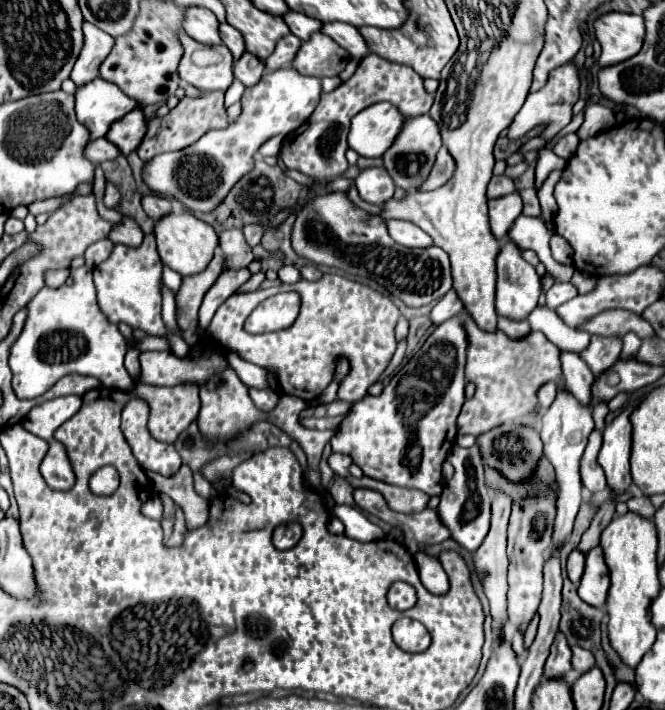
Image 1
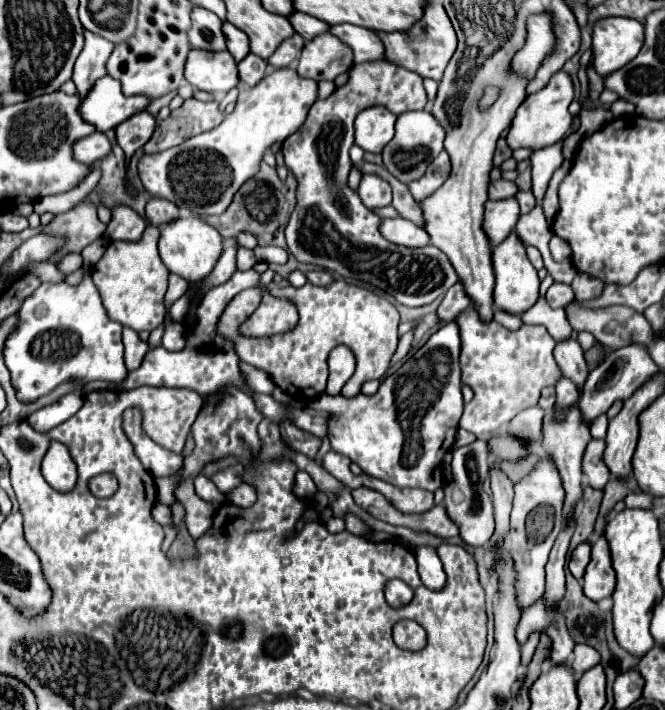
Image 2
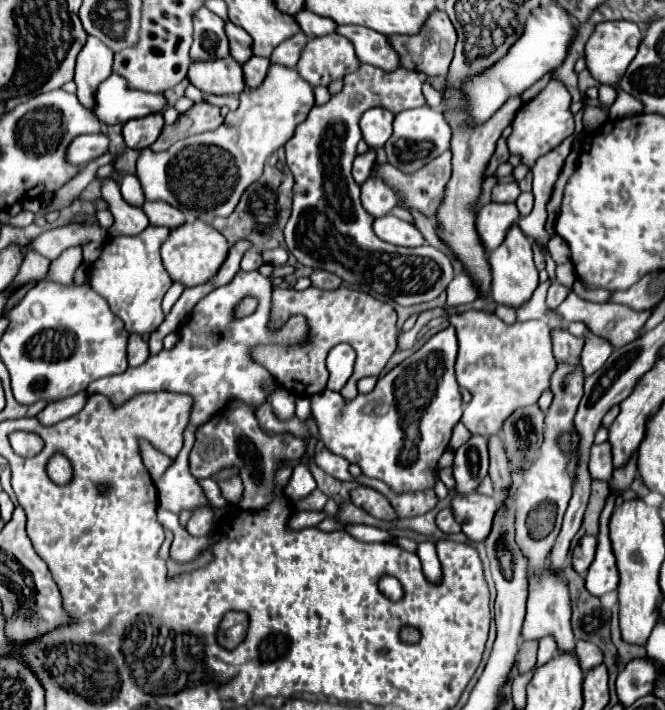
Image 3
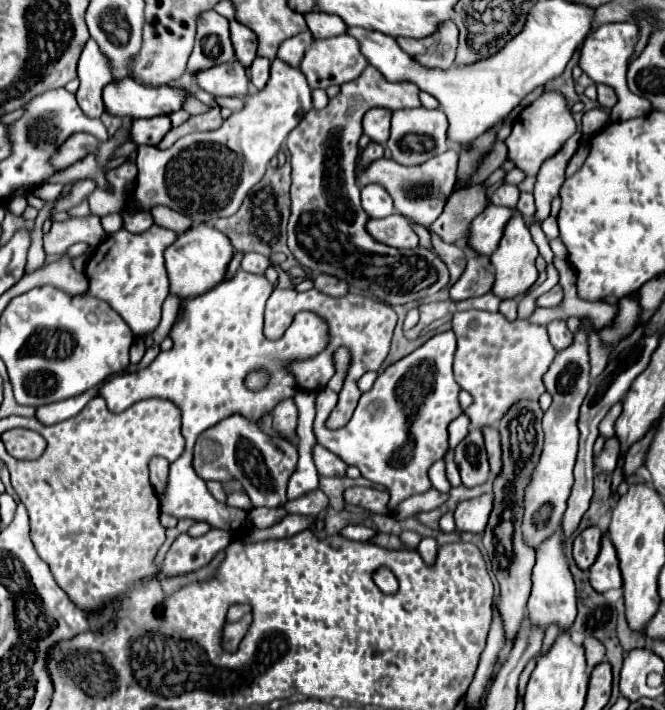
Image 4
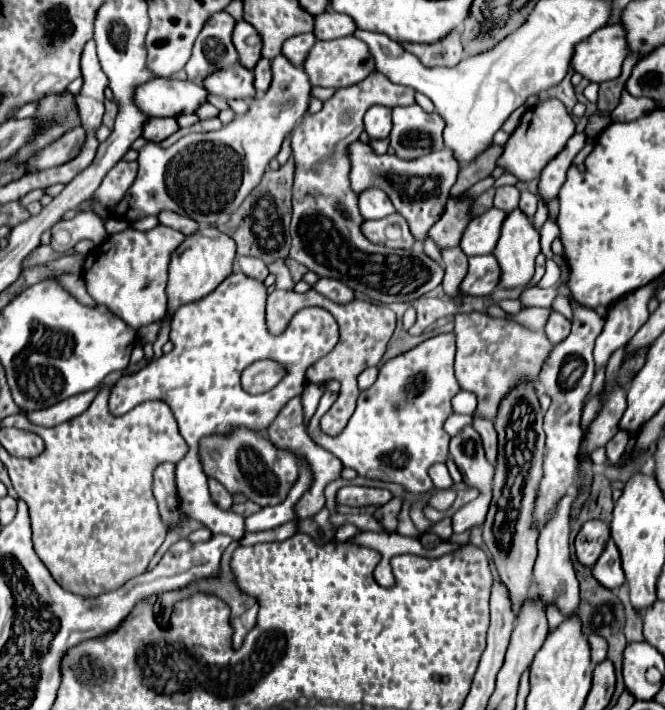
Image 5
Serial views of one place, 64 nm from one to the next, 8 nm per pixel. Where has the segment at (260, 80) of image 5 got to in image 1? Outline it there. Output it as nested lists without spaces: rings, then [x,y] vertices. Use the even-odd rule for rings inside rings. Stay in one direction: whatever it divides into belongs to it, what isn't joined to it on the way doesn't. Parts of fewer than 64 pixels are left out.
[[[244,54],[234,62],[234,76],[244,84],[244,86],[254,86],[264,72],[264,62],[258,60],[252,54]]]

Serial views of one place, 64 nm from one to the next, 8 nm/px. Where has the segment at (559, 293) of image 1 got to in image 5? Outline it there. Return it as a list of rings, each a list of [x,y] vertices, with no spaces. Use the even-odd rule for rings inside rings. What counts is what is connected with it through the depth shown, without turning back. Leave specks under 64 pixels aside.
[[[538,286],[534,288],[528,288],[524,294],[522,294],[522,304],[524,306],[552,306],[554,298],[556,298],[556,288],[546,288],[546,290],[540,290]]]

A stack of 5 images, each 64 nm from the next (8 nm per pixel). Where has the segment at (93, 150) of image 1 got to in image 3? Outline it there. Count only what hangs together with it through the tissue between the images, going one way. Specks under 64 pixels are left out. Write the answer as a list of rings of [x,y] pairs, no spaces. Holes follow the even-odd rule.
[[[84,134],[72,140],[68,148],[68,162],[84,166],[106,152],[108,152],[108,138],[104,134]]]

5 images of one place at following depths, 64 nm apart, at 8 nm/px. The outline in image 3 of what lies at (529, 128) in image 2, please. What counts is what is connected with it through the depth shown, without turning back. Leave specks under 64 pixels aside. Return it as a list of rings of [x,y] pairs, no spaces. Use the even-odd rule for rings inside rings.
[[[550,80],[548,86],[530,102],[522,104],[518,110],[514,122],[512,122],[512,134],[508,136],[508,148],[512,154],[520,154],[522,162],[532,168],[536,158],[556,148],[566,136],[574,134],[574,118],[570,112],[570,92],[560,80]]]

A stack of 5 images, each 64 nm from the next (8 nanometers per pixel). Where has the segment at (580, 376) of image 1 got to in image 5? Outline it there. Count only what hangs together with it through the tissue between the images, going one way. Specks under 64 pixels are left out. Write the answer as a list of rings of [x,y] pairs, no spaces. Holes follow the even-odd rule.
[[[558,312],[550,314],[544,332],[546,332],[546,336],[548,336],[548,340],[550,340],[552,344],[562,342],[562,340],[568,336],[568,330],[570,330],[570,322],[568,322],[562,314],[558,314]]]

